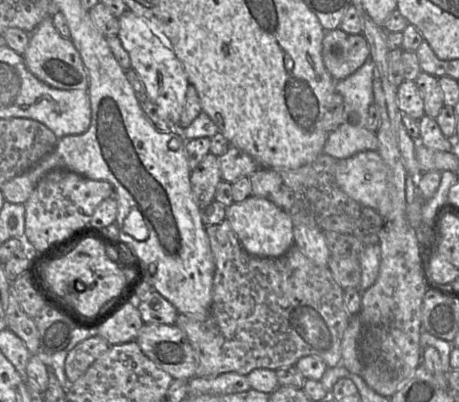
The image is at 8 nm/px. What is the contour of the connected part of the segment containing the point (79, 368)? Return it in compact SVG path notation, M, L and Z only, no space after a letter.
M100 335L87 338L73 347L65 360L68 382L75 382L109 347L109 343Z

